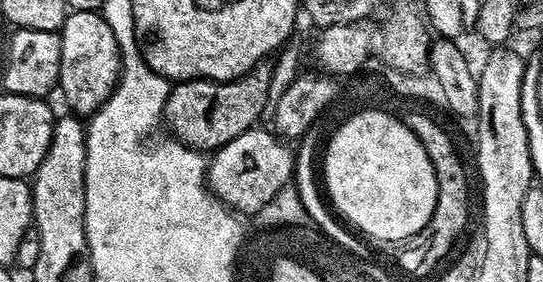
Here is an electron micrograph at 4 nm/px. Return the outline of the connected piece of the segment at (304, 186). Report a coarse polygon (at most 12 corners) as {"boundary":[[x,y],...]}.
{"boundary":[[352,76],[296,148],[302,205],[329,233],[345,225],[317,189],[315,151],[354,107],[393,107],[398,96],[381,76]]}

